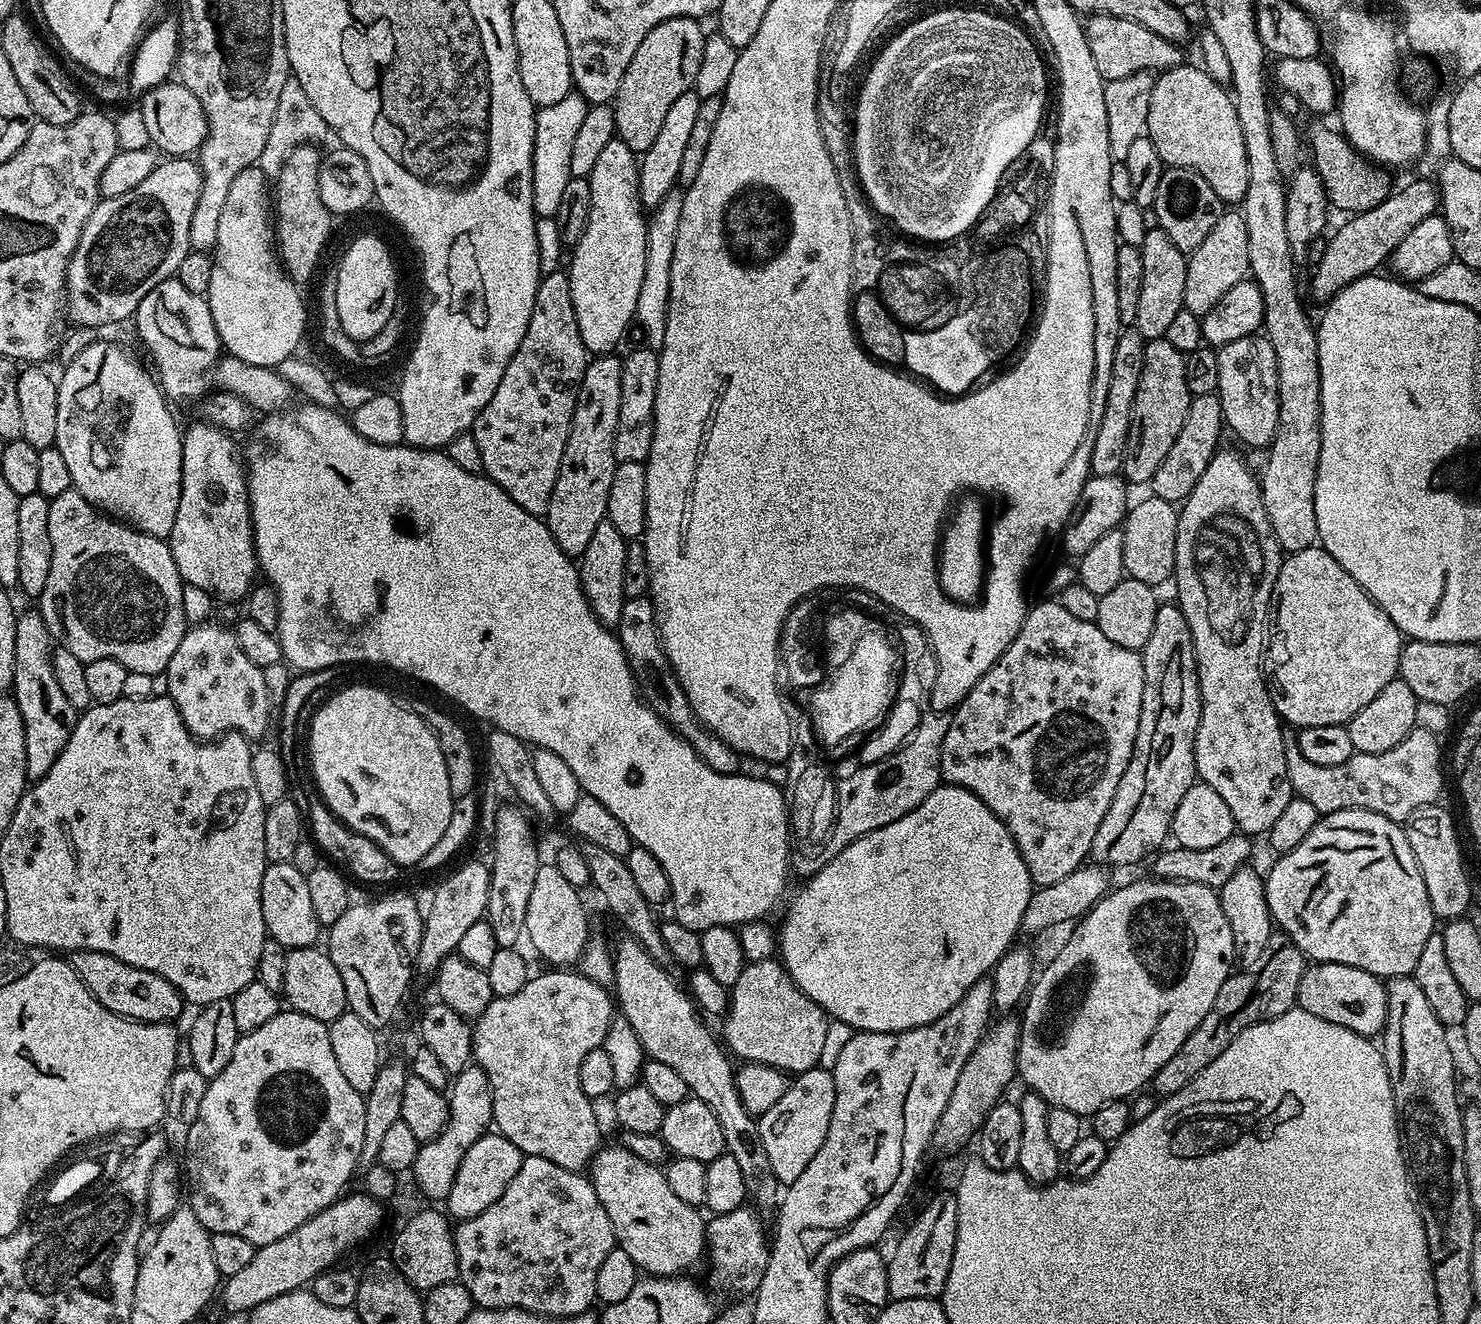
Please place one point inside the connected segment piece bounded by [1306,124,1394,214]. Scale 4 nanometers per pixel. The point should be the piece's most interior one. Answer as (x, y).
(1353, 183)

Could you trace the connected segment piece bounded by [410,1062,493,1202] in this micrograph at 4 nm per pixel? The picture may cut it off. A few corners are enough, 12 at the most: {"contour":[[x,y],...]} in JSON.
{"contour":[[455,1073],[446,1126],[410,1169],[421,1194],[447,1201],[466,1150],[493,1127],[490,1078]]}

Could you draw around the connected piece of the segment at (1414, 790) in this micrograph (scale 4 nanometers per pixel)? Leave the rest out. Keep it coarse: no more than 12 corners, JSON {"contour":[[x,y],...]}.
{"contour":[[1441,737],[1318,766],[1284,738],[1293,793],[1321,814],[1403,822],[1444,788]]}

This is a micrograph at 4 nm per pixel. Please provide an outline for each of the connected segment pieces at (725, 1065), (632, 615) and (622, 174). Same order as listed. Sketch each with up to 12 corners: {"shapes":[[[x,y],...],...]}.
{"shapes":[[[635,937],[614,944],[619,1013],[645,1057],[714,1110],[748,1200],[782,1192],[729,1053]],[[629,595],[615,633],[637,685],[718,774],[740,753],[696,717],[647,595]],[[606,142],[566,265],[592,354],[633,327],[648,221],[638,156]]]}

